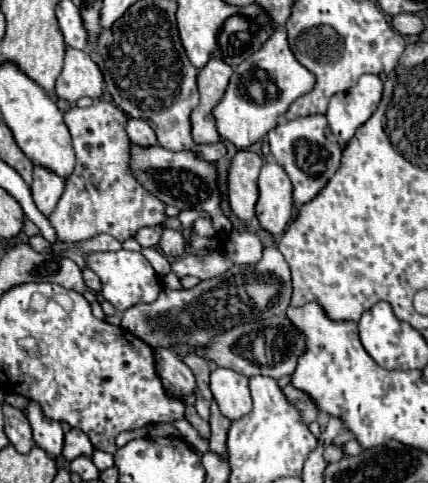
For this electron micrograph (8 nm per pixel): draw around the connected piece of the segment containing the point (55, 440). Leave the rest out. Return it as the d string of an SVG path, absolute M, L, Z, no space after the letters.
M30 402L26 414L28 414L30 426L32 426L32 432L34 432L34 442L40 448L44 448L52 458L60 456L60 450L62 450L62 444L64 444L64 434L62 434L60 422L46 418L40 412L40 406L36 402Z

